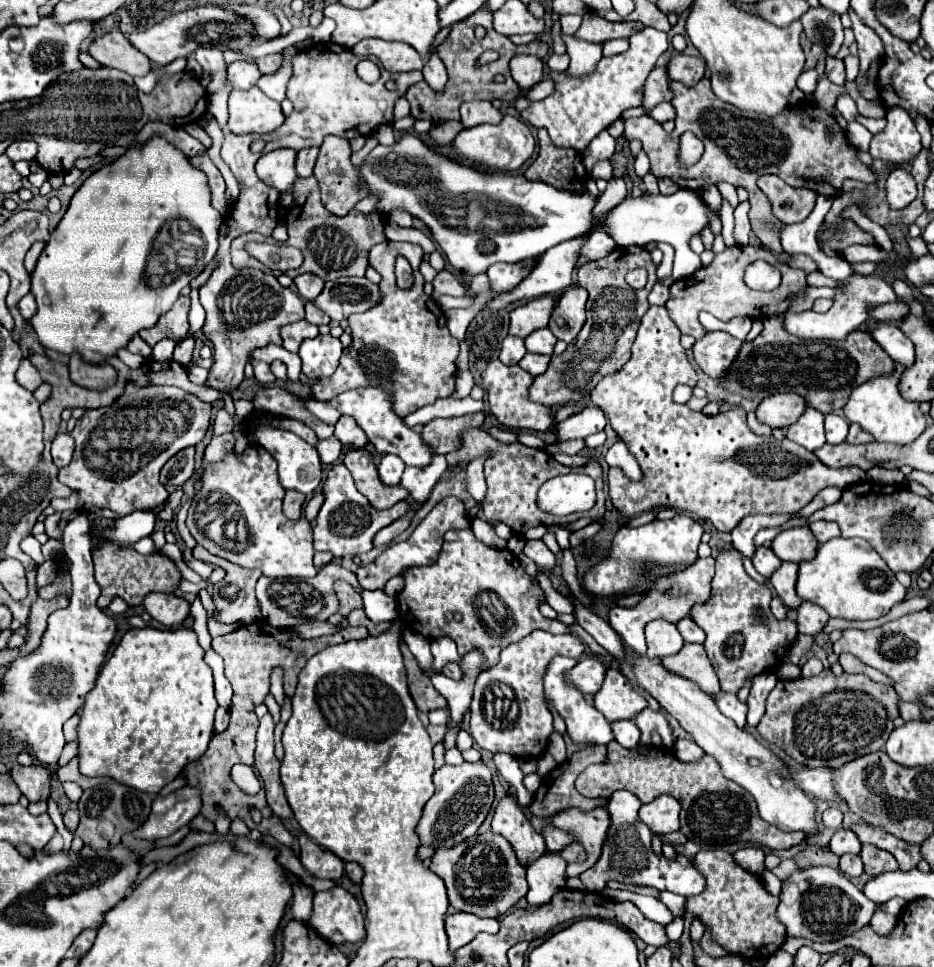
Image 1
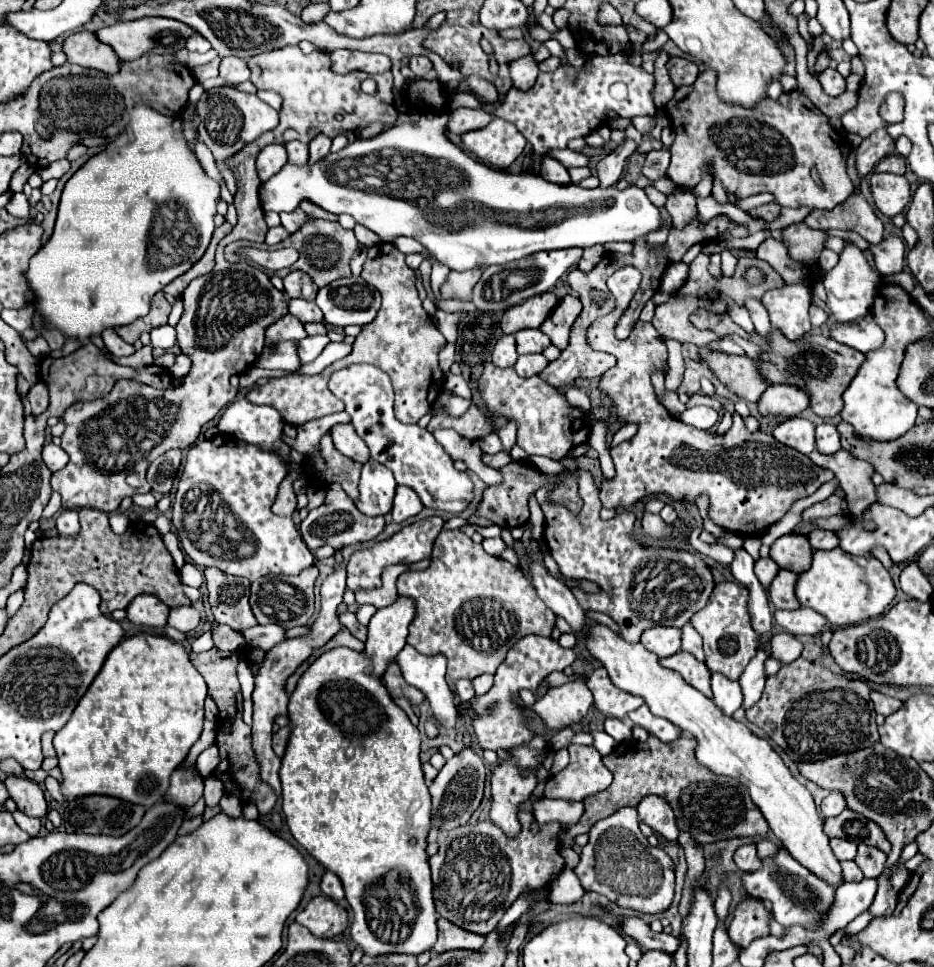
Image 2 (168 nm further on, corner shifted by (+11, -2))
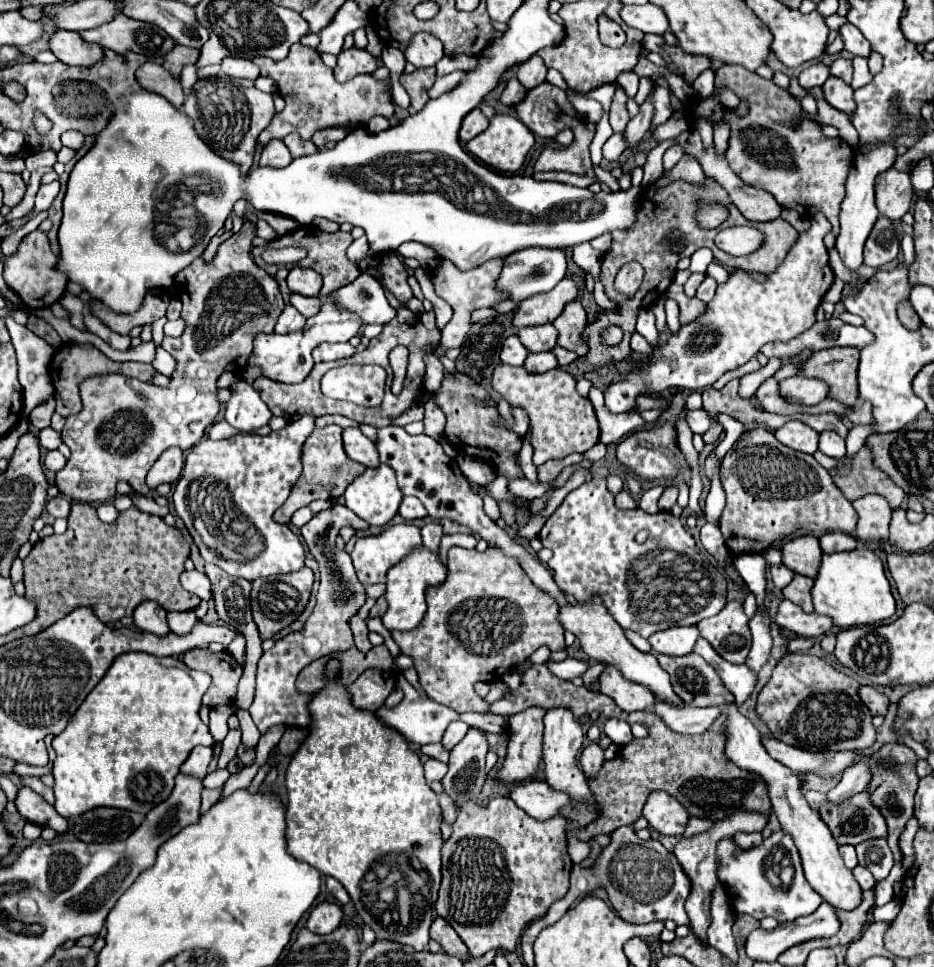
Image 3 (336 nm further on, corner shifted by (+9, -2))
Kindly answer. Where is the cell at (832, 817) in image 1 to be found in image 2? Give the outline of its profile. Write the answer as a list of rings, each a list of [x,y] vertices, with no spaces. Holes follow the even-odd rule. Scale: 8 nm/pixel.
[[[829,793],[823,803],[821,803],[821,815],[827,819],[827,817],[837,817],[841,811],[845,809],[845,801],[841,797],[841,793]]]

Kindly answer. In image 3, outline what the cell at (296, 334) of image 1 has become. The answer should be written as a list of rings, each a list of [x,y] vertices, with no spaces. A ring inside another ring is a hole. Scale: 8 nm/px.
[[[287,305],[287,307],[283,309],[283,313],[279,315],[279,319],[277,319],[275,333],[299,331],[299,329],[303,329],[303,325],[305,325],[305,317],[303,317],[293,305]]]

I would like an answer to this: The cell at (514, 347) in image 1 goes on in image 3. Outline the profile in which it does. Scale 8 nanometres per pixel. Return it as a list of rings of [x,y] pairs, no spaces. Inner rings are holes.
[[[511,335],[505,343],[503,343],[503,351],[501,351],[501,363],[507,365],[523,365],[527,359],[529,351],[525,349],[525,345],[519,341],[517,335]]]

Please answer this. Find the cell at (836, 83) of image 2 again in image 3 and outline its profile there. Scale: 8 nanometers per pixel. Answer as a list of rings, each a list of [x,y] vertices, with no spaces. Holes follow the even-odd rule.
[[[829,77],[829,81],[825,81],[825,85],[823,85],[823,97],[837,111],[843,111],[847,115],[853,115],[855,113],[853,89],[847,83],[837,81],[835,77]]]

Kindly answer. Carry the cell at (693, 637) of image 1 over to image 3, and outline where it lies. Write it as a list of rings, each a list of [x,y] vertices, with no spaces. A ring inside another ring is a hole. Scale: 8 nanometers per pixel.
[[[705,639],[697,641],[695,653],[699,653],[721,675],[725,687],[729,687],[729,691],[733,691],[737,705],[741,705],[753,693],[753,689],[757,685],[757,673],[751,671],[745,663],[733,665],[733,663],[725,661],[721,655],[717,655],[713,651],[713,647]]]

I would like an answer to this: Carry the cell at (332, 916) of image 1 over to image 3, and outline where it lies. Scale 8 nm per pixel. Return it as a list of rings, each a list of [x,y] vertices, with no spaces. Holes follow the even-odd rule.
[[[321,903],[311,911],[311,915],[307,919],[307,929],[311,933],[325,935],[325,933],[331,933],[333,929],[337,929],[341,925],[341,919],[343,919],[343,913],[337,903]]]

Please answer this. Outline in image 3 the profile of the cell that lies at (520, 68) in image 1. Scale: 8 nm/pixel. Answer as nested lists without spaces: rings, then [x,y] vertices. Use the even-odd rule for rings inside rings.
[[[533,55],[529,61],[521,63],[517,69],[517,79],[523,83],[525,89],[533,89],[541,85],[545,81],[545,75],[547,75],[547,67],[539,55]]]

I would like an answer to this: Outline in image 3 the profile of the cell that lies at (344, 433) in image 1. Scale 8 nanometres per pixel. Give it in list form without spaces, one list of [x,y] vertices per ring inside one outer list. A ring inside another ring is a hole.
[[[345,429],[343,443],[345,443],[345,453],[353,461],[363,463],[365,467],[375,467],[379,463],[379,453],[377,453],[375,443],[371,439],[367,439],[361,433],[361,429]]]

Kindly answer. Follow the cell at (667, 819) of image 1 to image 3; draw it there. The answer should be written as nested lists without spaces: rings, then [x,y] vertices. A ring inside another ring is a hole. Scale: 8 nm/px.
[[[653,791],[647,797],[643,817],[649,821],[649,827],[673,837],[681,837],[689,821],[689,813],[685,811],[685,807],[667,791]]]

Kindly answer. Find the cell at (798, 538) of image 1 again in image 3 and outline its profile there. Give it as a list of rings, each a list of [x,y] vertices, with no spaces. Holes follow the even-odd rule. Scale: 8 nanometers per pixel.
[[[805,535],[805,537],[797,537],[789,543],[785,543],[783,547],[783,563],[799,575],[811,577],[815,579],[819,565],[821,565],[821,547],[819,547],[819,539]]]

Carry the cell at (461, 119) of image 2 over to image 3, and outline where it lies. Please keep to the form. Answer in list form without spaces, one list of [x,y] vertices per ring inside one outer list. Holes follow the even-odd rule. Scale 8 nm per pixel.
[[[473,109],[465,119],[463,119],[463,125],[461,125],[461,131],[459,131],[459,139],[463,143],[471,141],[473,137],[477,137],[479,133],[483,133],[489,125],[489,119],[479,111],[479,109]]]

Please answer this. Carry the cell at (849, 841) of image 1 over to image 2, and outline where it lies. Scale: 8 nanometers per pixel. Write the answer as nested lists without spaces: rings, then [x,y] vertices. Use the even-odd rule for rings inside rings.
[[[831,839],[831,849],[833,849],[833,853],[839,861],[853,859],[855,853],[857,853],[857,845],[847,841],[847,839]]]

